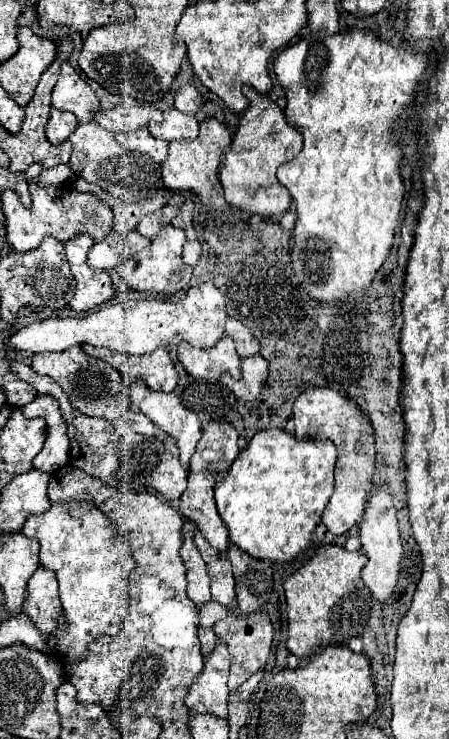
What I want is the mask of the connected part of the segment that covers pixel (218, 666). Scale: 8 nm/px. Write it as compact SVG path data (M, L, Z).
M217 639L215 649L205 657L203 671L191 683L185 697L185 705L197 713L213 713L217 717L227 717L227 673L229 673L229 653L227 645Z

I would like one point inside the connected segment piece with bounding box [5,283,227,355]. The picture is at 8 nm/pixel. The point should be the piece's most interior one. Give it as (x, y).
(137, 327)

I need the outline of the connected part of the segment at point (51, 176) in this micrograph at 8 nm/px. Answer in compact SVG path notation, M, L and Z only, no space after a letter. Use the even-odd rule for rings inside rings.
M61 163L57 167L51 167L51 169L45 169L41 173L41 179L39 179L43 185L59 185L59 183L71 183L75 181L75 175L71 173L71 165L69 163Z

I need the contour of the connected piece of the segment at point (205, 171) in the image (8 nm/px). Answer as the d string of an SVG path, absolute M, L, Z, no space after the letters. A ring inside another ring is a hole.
M205 119L201 121L199 135L195 139L187 141L171 141L169 143L169 155L163 161L163 183L171 191L183 191L191 189L193 193L199 195L199 199L209 205L209 197L213 191L223 193L223 187L219 183L219 163L223 151L231 145L231 133L227 131L225 123L219 123L217 119Z

